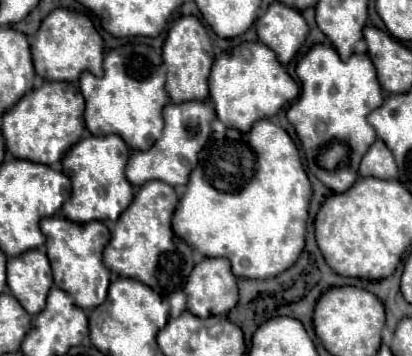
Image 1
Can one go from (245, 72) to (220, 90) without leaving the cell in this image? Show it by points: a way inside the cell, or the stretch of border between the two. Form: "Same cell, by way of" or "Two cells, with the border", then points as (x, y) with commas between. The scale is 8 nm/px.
Same cell, by way of (238, 82)

